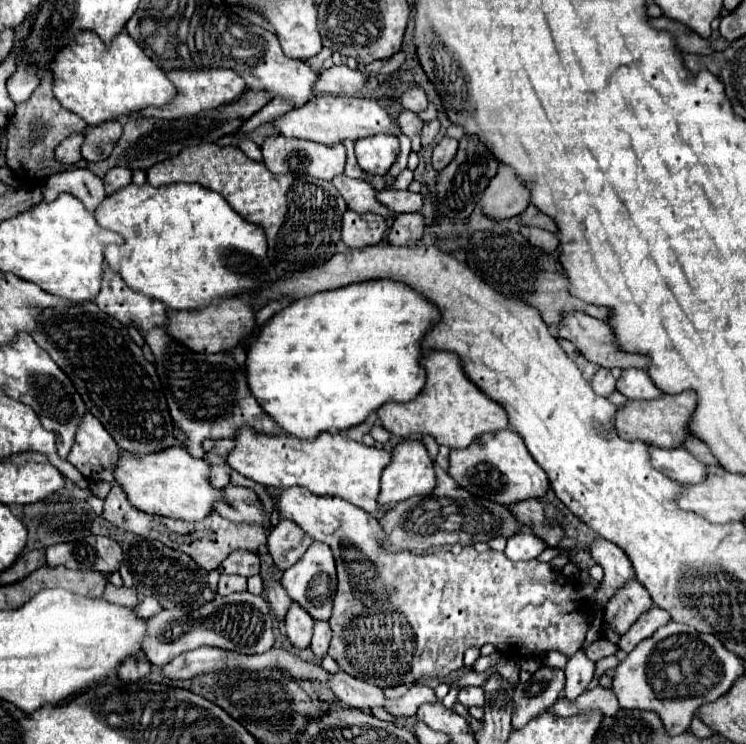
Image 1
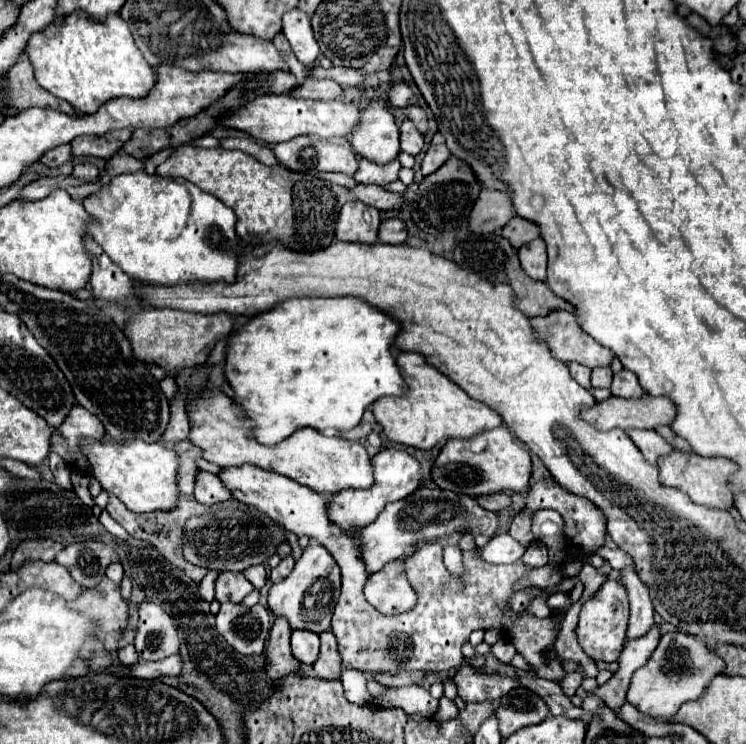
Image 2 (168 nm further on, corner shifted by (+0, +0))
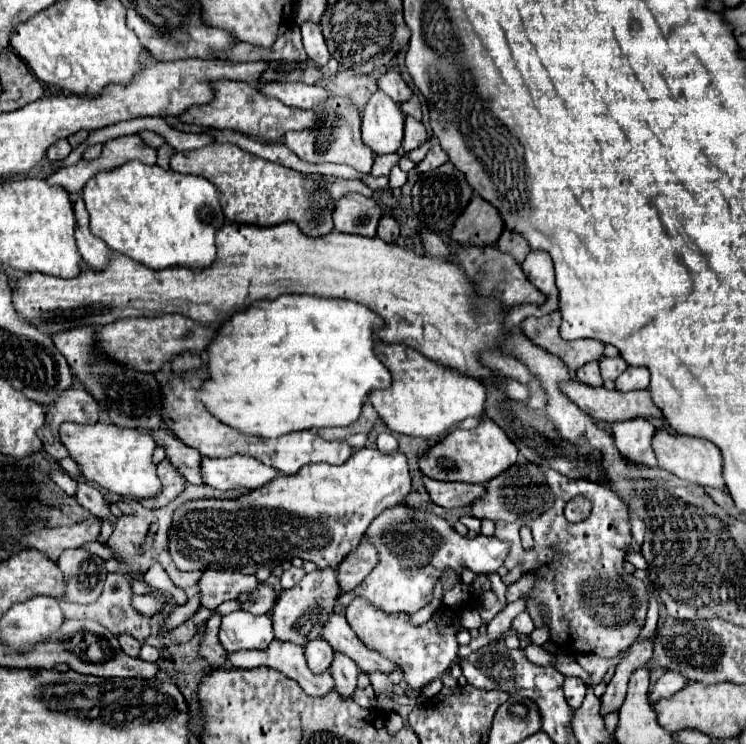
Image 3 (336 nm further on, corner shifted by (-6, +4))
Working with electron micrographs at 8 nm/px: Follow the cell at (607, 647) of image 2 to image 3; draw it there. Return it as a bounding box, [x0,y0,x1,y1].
[494,469,648,657]

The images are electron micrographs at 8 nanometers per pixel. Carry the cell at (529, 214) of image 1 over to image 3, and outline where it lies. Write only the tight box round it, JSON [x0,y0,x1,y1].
[496,231,530,263]

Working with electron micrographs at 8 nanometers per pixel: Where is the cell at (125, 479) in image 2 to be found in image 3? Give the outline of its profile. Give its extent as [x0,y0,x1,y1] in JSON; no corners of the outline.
[60,421,162,499]

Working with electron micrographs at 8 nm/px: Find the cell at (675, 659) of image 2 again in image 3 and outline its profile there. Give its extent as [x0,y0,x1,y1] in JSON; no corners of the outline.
[650,671,688,705]

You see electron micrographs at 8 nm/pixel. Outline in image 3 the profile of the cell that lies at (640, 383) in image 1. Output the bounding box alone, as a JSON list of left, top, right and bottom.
[616,367,650,391]

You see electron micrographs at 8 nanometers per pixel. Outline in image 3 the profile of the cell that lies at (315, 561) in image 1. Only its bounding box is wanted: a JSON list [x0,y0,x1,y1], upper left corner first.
[272,569,338,647]

